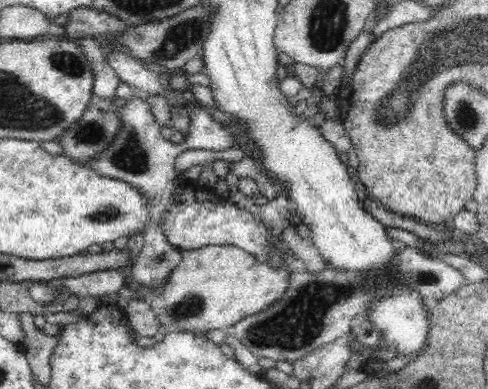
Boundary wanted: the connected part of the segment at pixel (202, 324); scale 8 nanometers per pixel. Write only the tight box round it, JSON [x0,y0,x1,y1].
[134,245,288,334]

